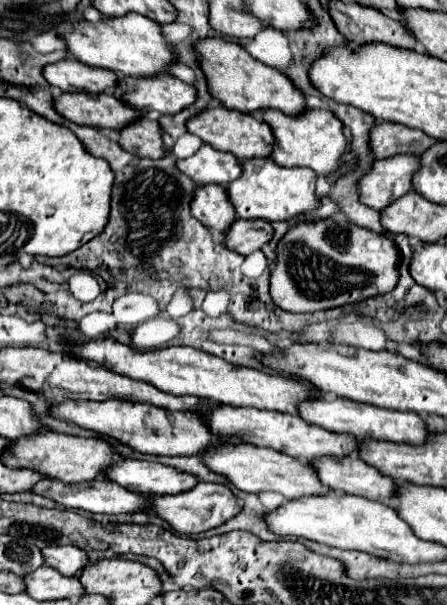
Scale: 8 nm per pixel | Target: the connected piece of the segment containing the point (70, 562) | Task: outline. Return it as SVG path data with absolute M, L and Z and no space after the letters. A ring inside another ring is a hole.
M47 546L41 550L45 564L59 570L63 576L77 576L87 566L87 554L77 546Z

